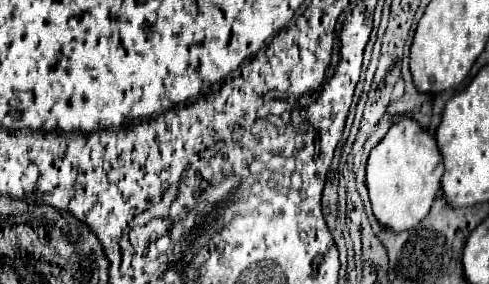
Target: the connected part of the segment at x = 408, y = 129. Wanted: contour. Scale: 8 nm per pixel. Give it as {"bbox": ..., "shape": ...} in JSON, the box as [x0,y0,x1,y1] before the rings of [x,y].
{"bbox":[367,118,443,232],"shape":[[[413,118],[397,120],[367,160],[367,190],[375,218],[395,232],[411,230],[427,214],[441,188],[443,158],[435,138]]]}

